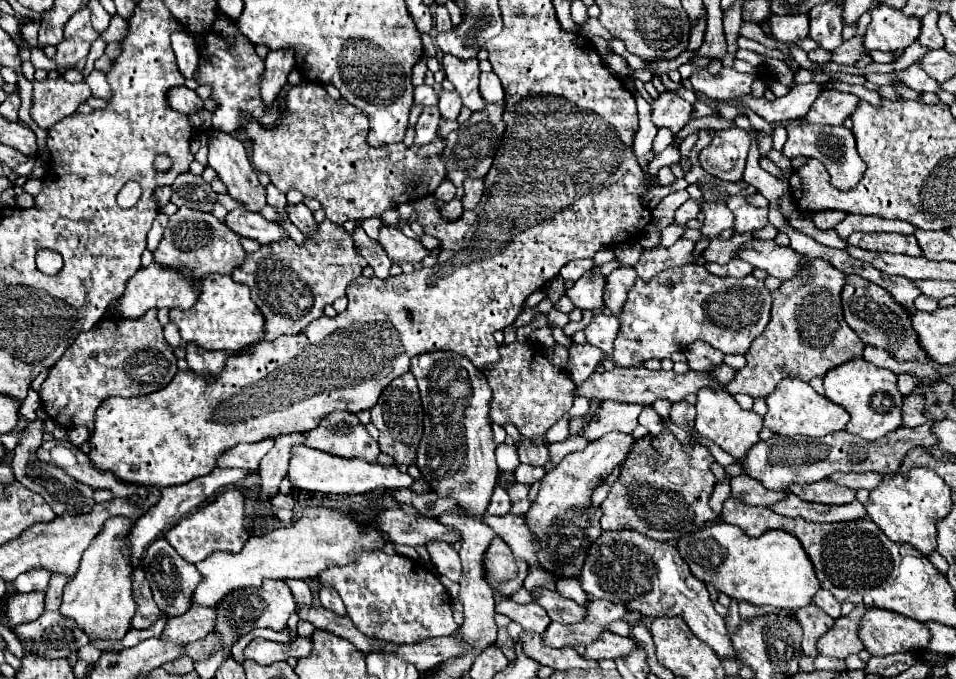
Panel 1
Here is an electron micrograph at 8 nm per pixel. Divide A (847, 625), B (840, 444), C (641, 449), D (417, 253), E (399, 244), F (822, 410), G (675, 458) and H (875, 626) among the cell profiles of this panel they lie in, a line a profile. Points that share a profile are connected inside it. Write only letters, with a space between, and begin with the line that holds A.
A
B
C G
D E
F
H

